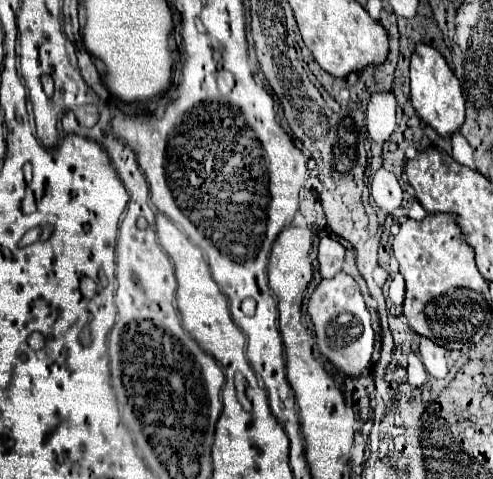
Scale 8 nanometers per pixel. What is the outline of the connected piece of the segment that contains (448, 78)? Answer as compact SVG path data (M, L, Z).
M417 43L413 55L411 55L411 101L417 109L419 117L437 129L439 135L451 135L461 129L465 119L465 99L459 85L459 79L455 77L453 69L447 65L445 57L427 43Z

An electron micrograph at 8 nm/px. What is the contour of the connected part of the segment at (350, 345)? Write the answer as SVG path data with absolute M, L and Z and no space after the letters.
M341 271L331 279L321 279L317 289L309 297L307 313L315 325L319 351L337 369L341 369L349 375L361 375L361 371L371 365L373 339L375 339L373 327L371 327L371 315L365 307L363 295L351 275Z

